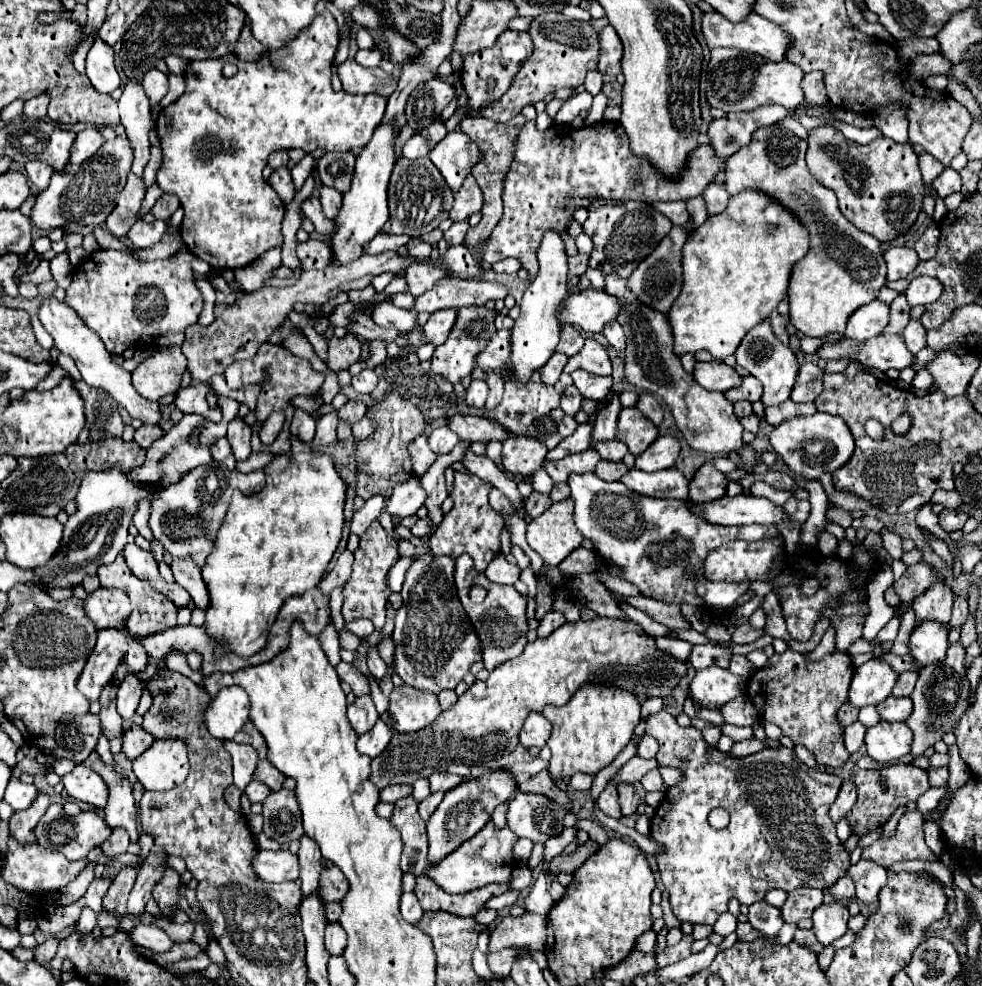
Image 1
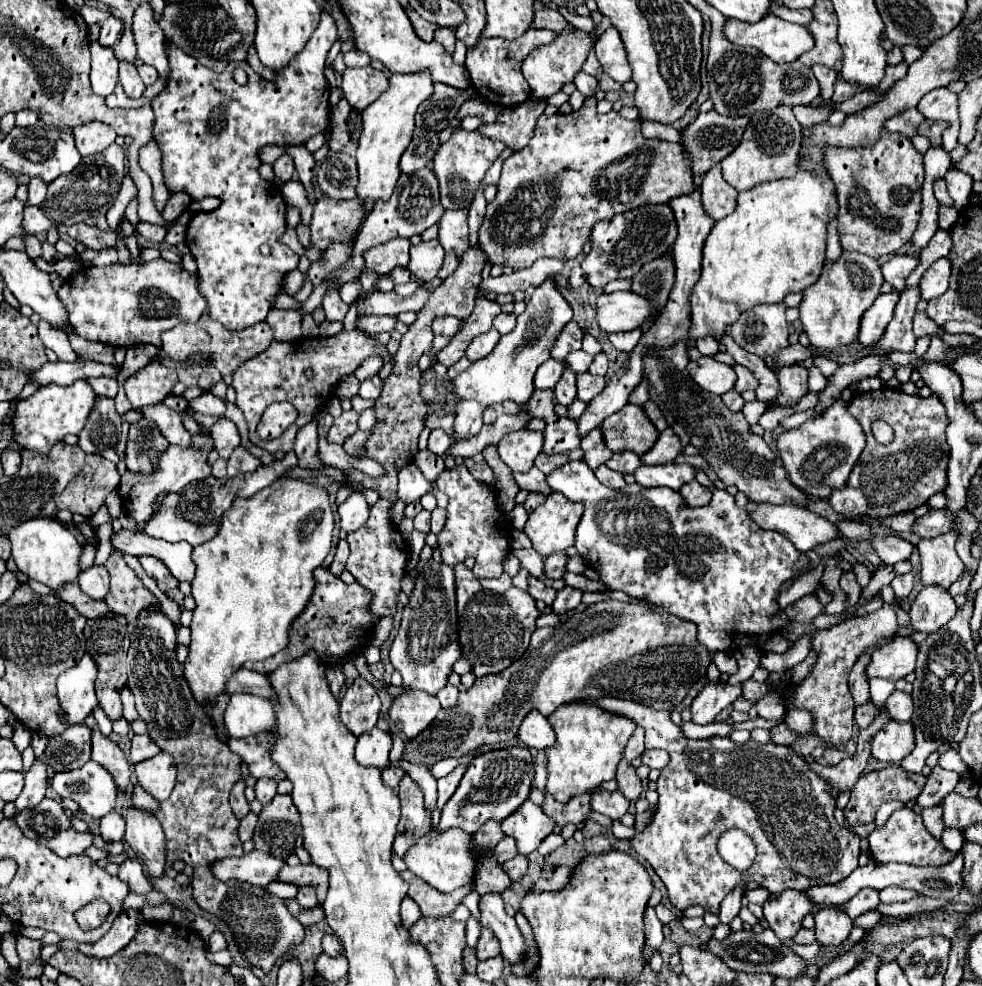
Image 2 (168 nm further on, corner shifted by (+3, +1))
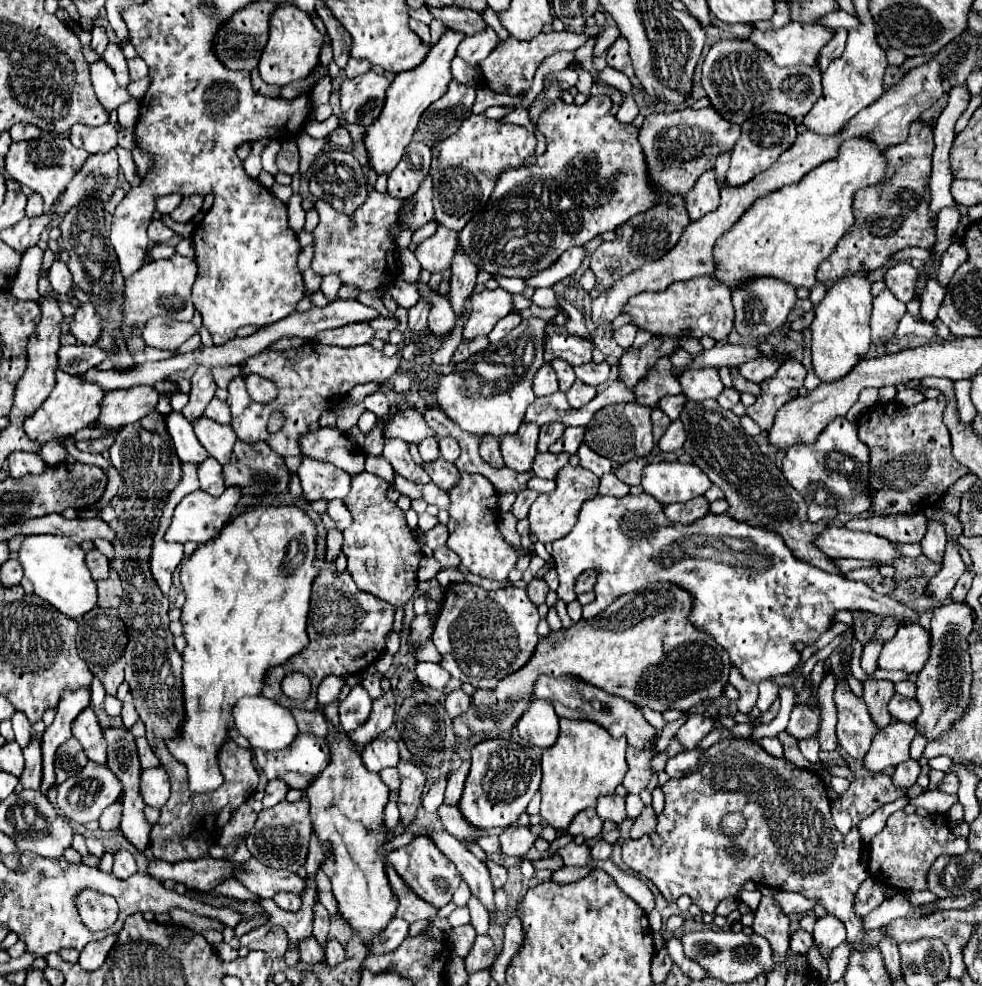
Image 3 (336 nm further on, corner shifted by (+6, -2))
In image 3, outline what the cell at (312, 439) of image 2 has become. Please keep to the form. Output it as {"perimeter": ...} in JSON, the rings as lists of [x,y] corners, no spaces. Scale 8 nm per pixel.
{"perimeter":[[[303,457],[303,463],[297,471],[303,493],[307,501],[317,501],[317,499],[343,499],[345,493],[349,493],[351,477],[323,461],[313,461],[309,457]]]}

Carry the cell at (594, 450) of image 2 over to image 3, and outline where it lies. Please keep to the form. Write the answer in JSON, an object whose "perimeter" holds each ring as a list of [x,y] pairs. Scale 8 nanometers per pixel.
{"perimeter":[[[585,443],[581,445],[581,449],[577,451],[577,455],[581,457],[581,467],[593,471],[597,477],[603,477],[605,473],[615,473],[617,467],[619,467],[615,461],[607,461],[605,457],[597,455],[595,451],[591,451]]]}

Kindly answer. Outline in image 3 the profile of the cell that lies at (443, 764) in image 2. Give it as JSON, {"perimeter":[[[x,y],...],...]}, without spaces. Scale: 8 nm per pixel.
{"perimeter":[[[443,775],[443,777],[439,777],[437,781],[435,781],[435,785],[429,789],[429,793],[425,795],[425,799],[423,799],[423,807],[427,809],[427,811],[431,811],[431,813],[435,813],[441,805],[443,805],[443,793],[445,793],[445,783],[447,783],[447,775]]]}

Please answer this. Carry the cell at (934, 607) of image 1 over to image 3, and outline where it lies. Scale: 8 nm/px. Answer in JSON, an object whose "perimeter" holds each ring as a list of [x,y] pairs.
{"perimeter":[[[931,519],[927,521],[927,533],[921,541],[921,547],[923,547],[923,555],[929,557],[931,561],[941,561],[943,553],[945,553],[945,525],[937,519]]]}

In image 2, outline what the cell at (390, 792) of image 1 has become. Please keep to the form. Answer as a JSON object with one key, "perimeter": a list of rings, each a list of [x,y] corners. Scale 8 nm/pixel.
{"perimeter":[[[392,766],[390,768],[384,768],[382,770],[382,782],[396,792],[398,790],[398,782],[404,778],[404,774],[406,772],[402,768],[392,768]]]}

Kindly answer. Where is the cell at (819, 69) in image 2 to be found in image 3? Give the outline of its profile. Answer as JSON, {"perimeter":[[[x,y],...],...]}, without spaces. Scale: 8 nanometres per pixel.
{"perimeter":[[[839,27],[839,29],[835,31],[833,39],[829,41],[829,45],[825,45],[825,49],[821,49],[821,63],[819,63],[819,69],[821,69],[821,71],[825,71],[825,67],[843,53],[845,41],[847,41],[847,29]]]}

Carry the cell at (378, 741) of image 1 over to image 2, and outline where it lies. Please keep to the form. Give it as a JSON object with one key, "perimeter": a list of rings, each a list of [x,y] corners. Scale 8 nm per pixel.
{"perimeter":[[[372,728],[370,732],[362,734],[356,744],[356,762],[362,766],[376,766],[386,768],[388,766],[388,754],[392,748],[392,738],[388,732],[382,732],[378,728]]]}

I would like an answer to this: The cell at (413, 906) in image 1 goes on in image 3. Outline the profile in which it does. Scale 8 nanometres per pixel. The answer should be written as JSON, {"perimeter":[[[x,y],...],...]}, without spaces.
{"perimeter":[[[393,917],[389,921],[389,925],[377,937],[373,937],[371,953],[373,955],[385,955],[385,953],[397,949],[401,945],[401,941],[407,937],[407,929],[409,929],[407,921],[401,921],[397,917]]]}

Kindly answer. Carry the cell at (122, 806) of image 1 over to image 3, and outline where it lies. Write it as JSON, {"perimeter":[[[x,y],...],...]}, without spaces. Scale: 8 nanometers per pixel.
{"perimeter":[[[91,707],[83,709],[77,715],[77,719],[73,721],[73,737],[79,739],[85,755],[91,761],[105,763],[107,745],[105,745],[105,739],[103,739],[103,731],[99,727],[99,721],[97,721],[97,717],[95,717]]]}

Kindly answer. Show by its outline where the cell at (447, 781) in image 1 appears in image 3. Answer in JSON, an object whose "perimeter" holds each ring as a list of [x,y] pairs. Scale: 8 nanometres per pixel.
{"perimeter":[[[463,761],[463,765],[459,767],[459,771],[449,777],[447,791],[445,791],[445,803],[447,805],[457,805],[461,801],[461,793],[463,793],[465,779],[469,775],[469,767],[471,767],[471,763],[469,761]]]}

